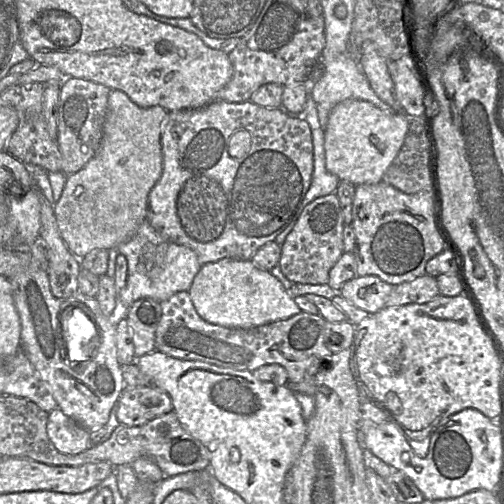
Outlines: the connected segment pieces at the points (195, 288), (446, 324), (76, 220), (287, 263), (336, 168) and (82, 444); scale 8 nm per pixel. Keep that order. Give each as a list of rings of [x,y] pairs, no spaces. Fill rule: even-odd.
[[[223,258],[202,265],[188,292],[203,320],[226,328],[252,329],[301,312],[282,283],[251,260]]]
[[[461,293],[458,296],[443,296],[439,295],[430,302],[424,304],[406,304],[393,307],[384,307],[380,311],[368,315],[359,324],[354,327],[354,340],[350,347],[349,367],[352,376],[357,385],[361,403],[370,402],[374,406],[381,409],[388,417],[388,421],[395,422],[400,431],[405,435],[413,451],[419,457],[425,457],[428,453],[430,439],[434,431],[453,414],[460,412],[466,408],[473,408],[486,417],[497,420],[500,413],[500,401],[498,392],[498,379],[500,364],[494,354],[489,339],[483,333],[473,304]]]
[[[111,89],[100,148],[81,170],[67,176],[60,200],[54,204],[61,237],[78,259],[95,249],[117,248],[147,221],[148,195],[163,169],[161,133],[168,114],[161,106],[142,108],[125,92]]]
[[[335,193],[316,198],[307,204],[281,245],[279,266],[292,283],[322,285],[328,283],[330,269],[343,251],[344,221]]]
[[[367,101],[340,102],[331,110],[324,129],[326,169],[341,181],[355,186],[381,182],[404,143],[409,121],[403,112],[387,114]]]
[[[60,407],[49,413],[47,434],[55,448],[67,455],[77,455],[91,447],[90,431],[66,416]]]

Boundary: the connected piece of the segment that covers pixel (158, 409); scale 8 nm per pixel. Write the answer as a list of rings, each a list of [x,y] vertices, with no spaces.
[[[153,386],[126,387],[119,400],[117,419],[121,425],[142,426],[173,411],[170,396]]]

